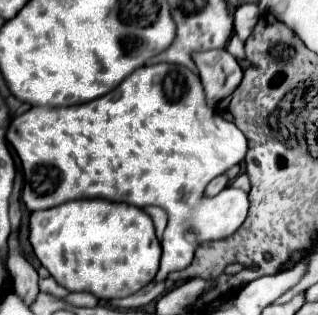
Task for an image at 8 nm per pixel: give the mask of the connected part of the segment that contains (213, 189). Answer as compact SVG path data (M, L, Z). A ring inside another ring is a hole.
M218 175L218 177L214 177L214 179L208 183L208 187L206 187L204 193L206 193L208 197L218 195L226 185L228 185L228 177L226 177L226 175Z

